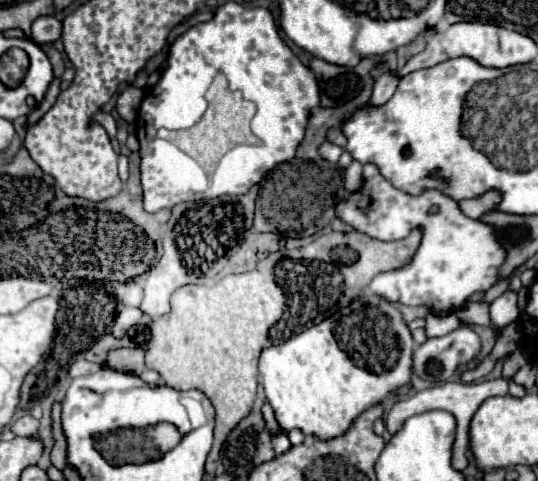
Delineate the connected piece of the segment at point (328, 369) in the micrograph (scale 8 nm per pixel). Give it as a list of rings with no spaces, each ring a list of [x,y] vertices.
[[[365,292],[361,298],[363,300],[359,304],[347,306],[341,310],[341,314],[333,314],[333,318],[327,318],[325,322],[289,338],[287,342],[265,348],[261,352],[261,384],[285,432],[297,428],[305,436],[315,436],[319,440],[333,440],[343,436],[367,408],[383,404],[395,390],[411,380],[413,338],[401,318],[401,312],[397,312],[393,304],[371,296],[369,292]]]

